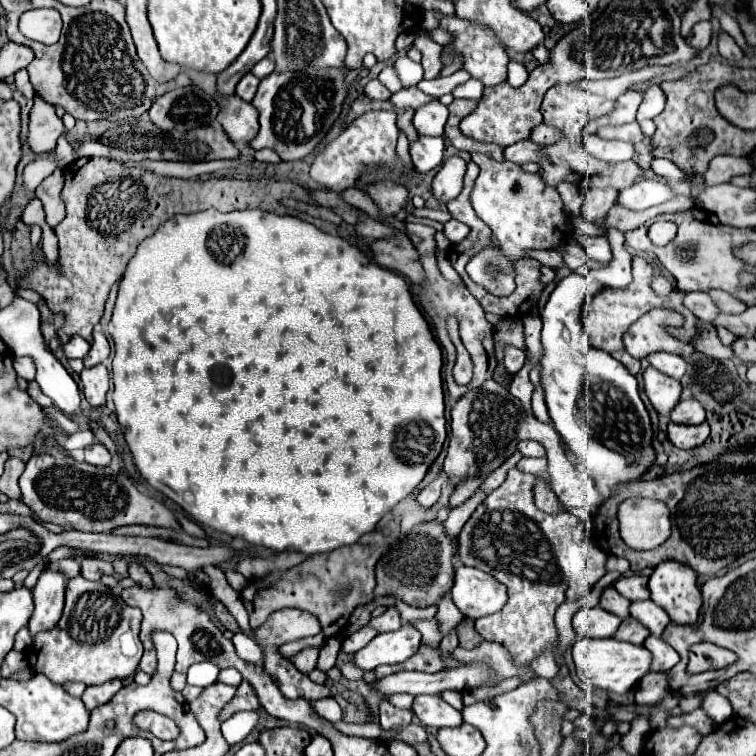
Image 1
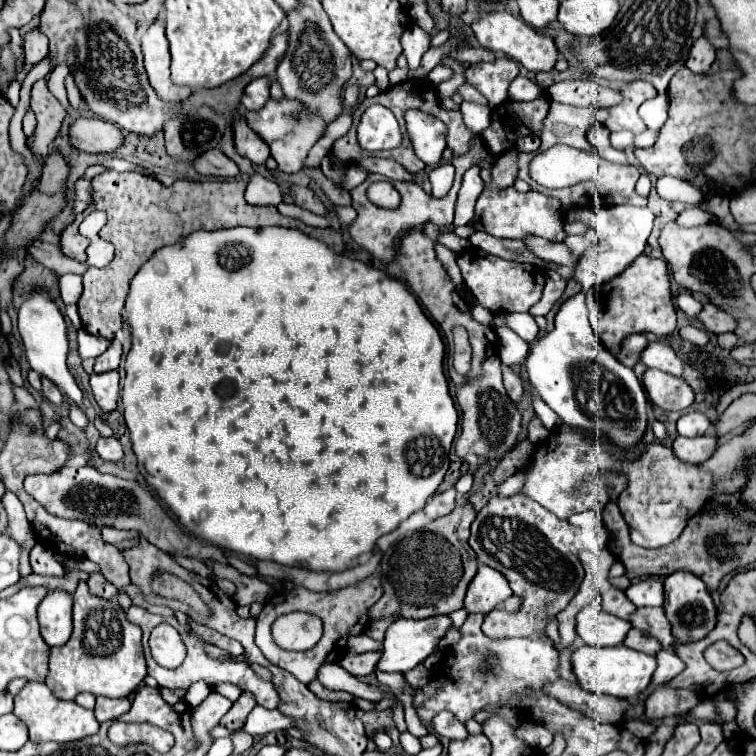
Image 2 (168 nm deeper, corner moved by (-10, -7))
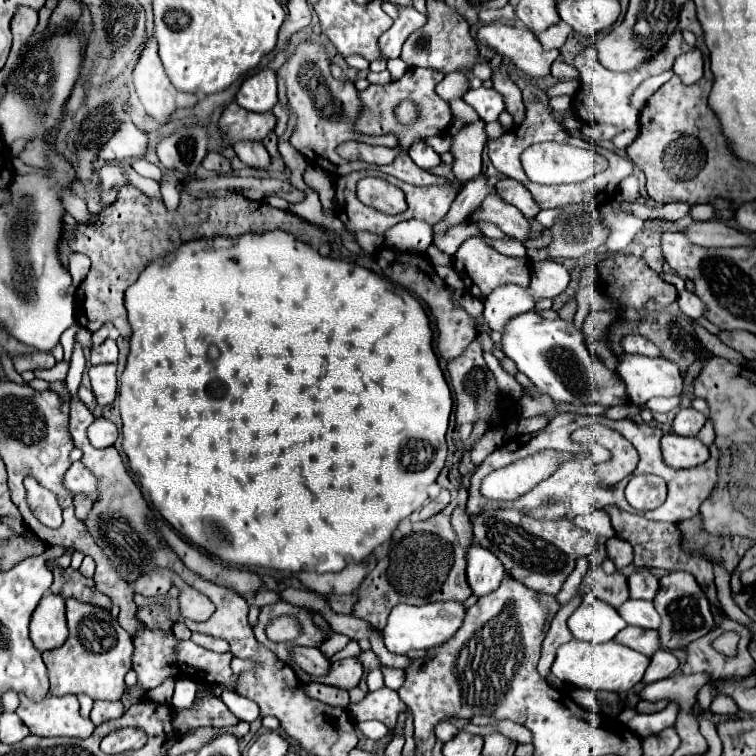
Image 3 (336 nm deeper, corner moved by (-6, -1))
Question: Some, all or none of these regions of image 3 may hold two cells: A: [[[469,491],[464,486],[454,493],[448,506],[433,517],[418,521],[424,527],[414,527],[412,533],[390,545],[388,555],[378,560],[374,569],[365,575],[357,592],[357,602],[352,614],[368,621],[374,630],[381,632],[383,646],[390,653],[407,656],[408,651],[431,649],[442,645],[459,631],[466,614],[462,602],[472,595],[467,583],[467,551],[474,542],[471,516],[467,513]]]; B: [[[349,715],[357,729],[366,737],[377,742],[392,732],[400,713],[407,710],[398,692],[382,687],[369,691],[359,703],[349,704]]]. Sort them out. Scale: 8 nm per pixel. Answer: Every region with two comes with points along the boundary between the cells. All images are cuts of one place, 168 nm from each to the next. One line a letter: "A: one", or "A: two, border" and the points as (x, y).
A: two, border (461, 602), (458, 600), (440, 600), (419, 605), (397, 604), (389, 612), (381, 632)
B: two, border (356, 723), (358, 721), (375, 719), (379, 720), (390, 731)

